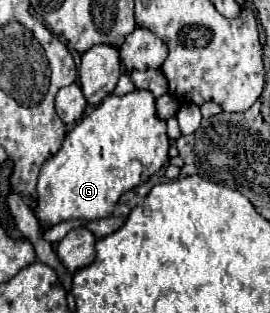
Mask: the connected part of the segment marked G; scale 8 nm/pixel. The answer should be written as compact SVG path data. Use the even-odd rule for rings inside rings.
M149 91L107 97L65 135L61 149L43 163L33 207L41 229L71 219L109 217L125 191L145 183L169 161L167 149L167 127L157 117L155 97Z

